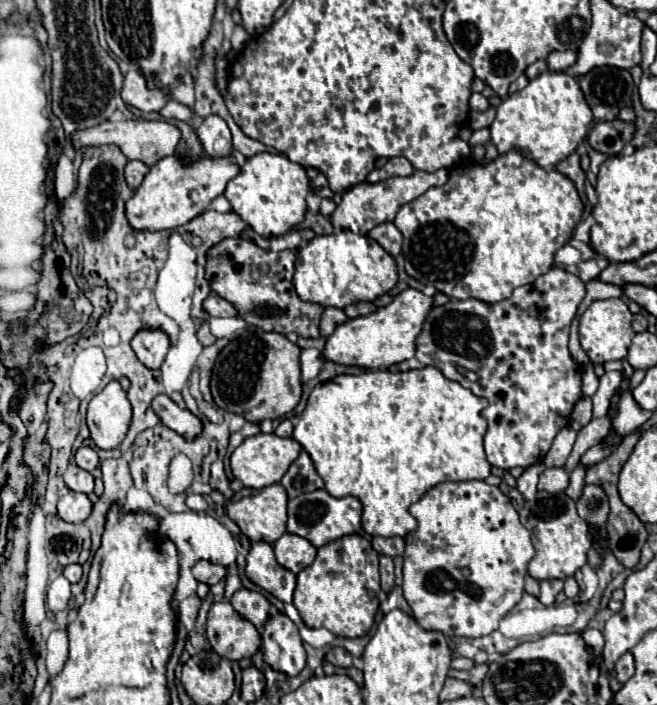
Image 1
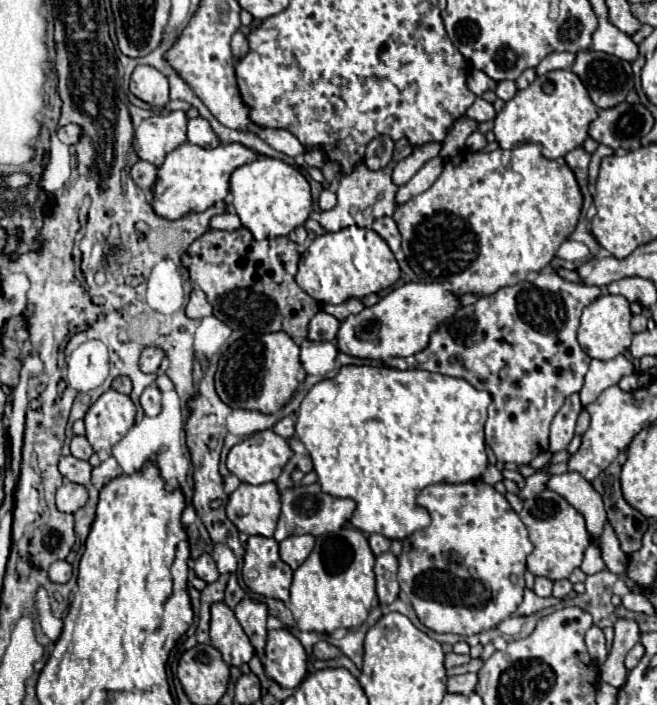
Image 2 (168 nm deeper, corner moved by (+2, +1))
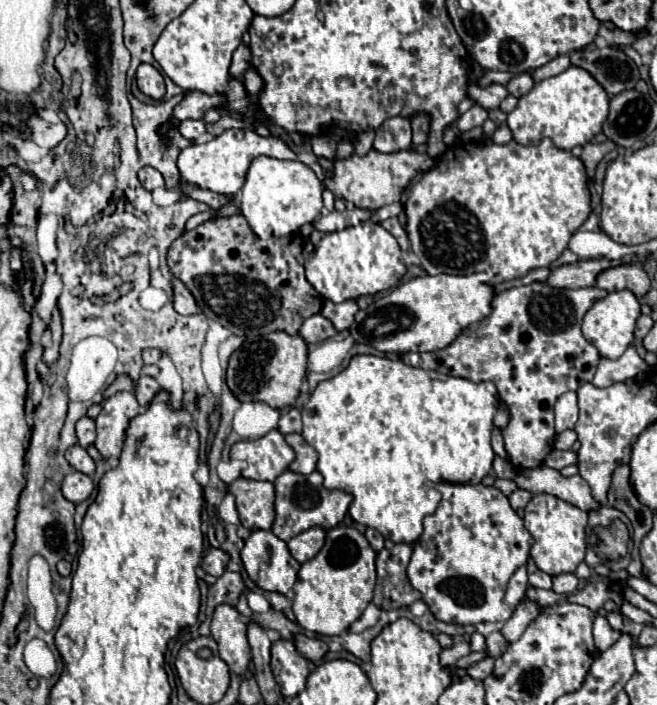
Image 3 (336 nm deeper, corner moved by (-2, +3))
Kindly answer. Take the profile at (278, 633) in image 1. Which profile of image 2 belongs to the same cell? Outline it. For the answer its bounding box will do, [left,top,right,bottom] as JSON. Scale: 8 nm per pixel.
[263,629,307,689]

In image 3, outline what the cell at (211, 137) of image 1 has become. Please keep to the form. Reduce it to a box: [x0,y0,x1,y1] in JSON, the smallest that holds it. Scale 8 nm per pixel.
[179,119,205,141]

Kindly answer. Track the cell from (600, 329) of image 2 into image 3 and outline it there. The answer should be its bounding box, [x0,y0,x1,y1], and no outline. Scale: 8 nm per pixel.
[583,289,641,359]

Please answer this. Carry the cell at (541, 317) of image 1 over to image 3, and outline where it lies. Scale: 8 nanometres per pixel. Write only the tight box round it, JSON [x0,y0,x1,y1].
[409,283,607,471]

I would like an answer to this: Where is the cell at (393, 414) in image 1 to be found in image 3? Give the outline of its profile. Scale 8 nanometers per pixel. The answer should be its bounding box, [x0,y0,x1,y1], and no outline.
[301,355,499,543]

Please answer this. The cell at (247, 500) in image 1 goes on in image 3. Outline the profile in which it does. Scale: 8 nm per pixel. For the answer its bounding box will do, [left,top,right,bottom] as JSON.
[229,477,275,529]

